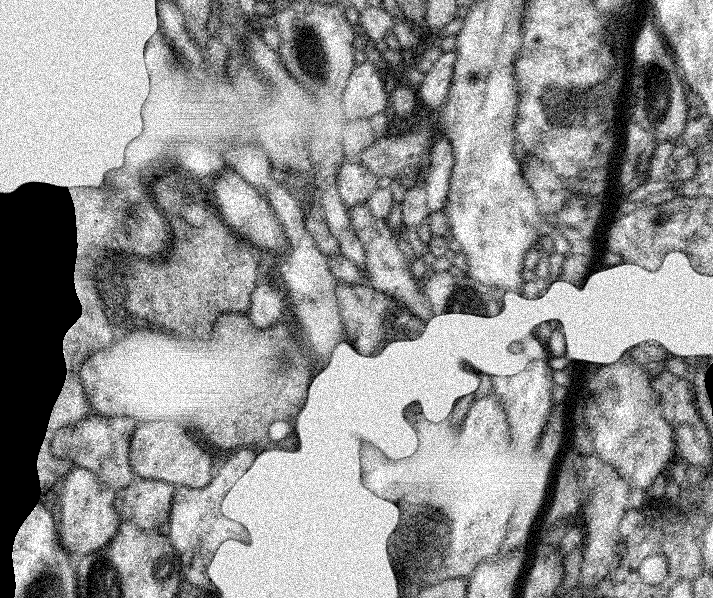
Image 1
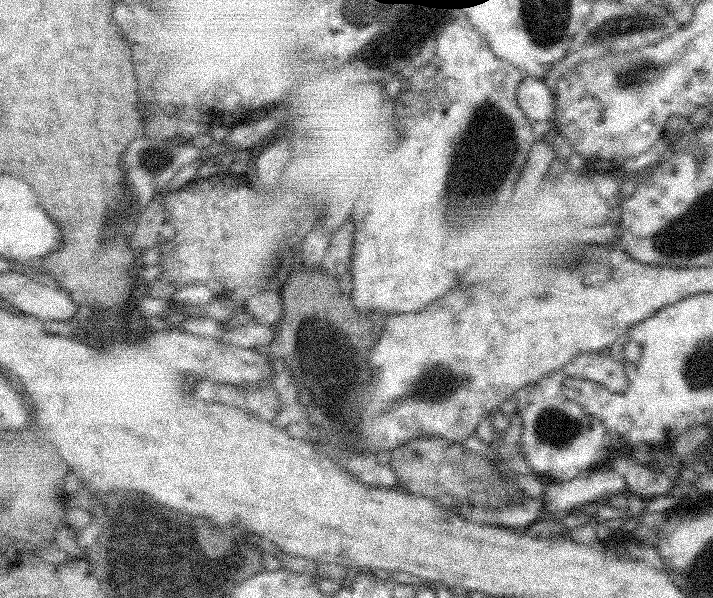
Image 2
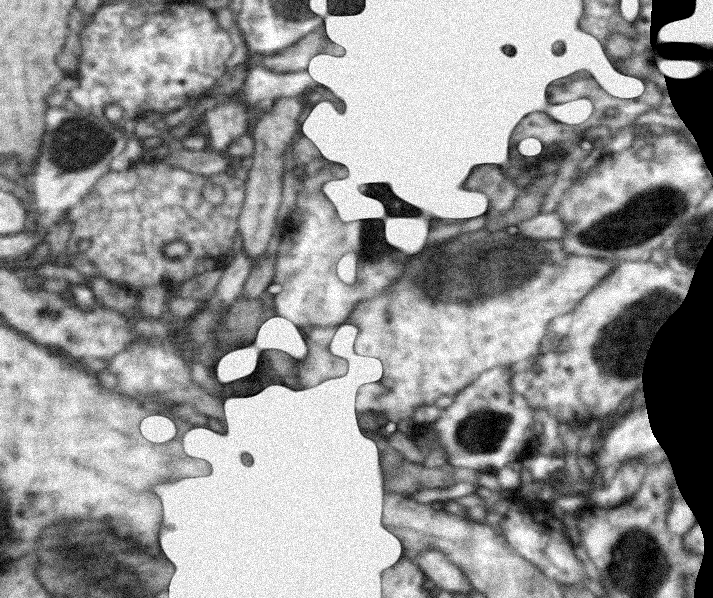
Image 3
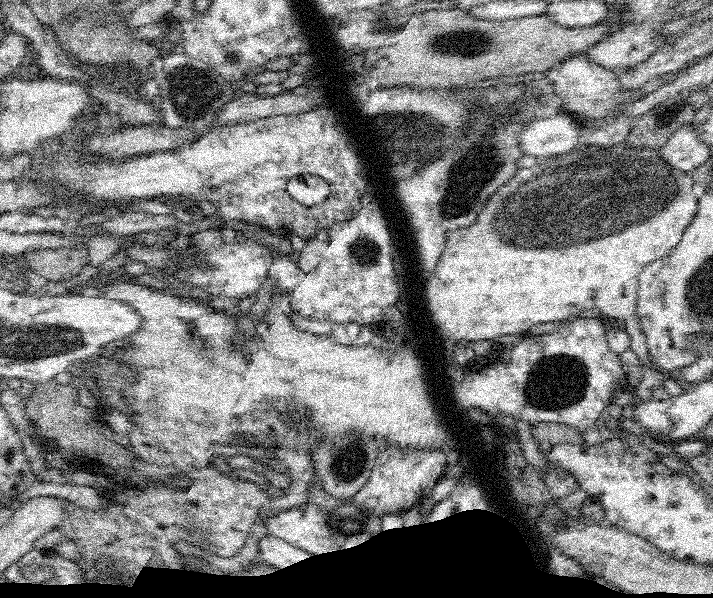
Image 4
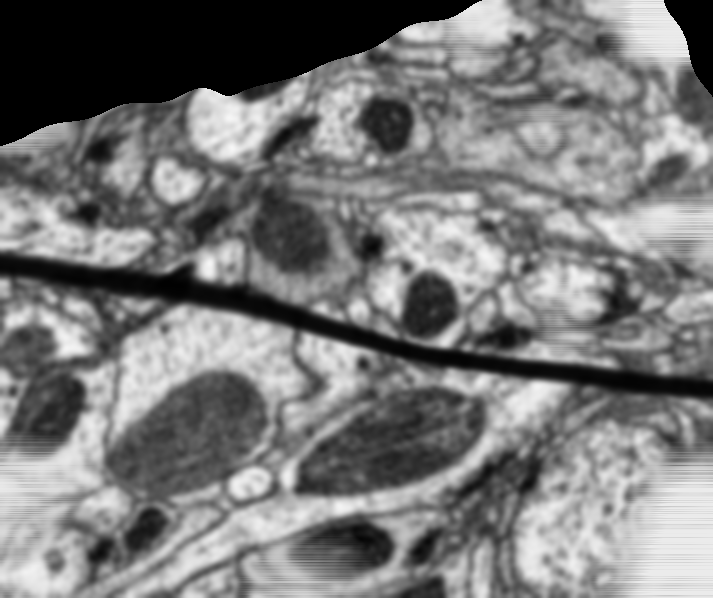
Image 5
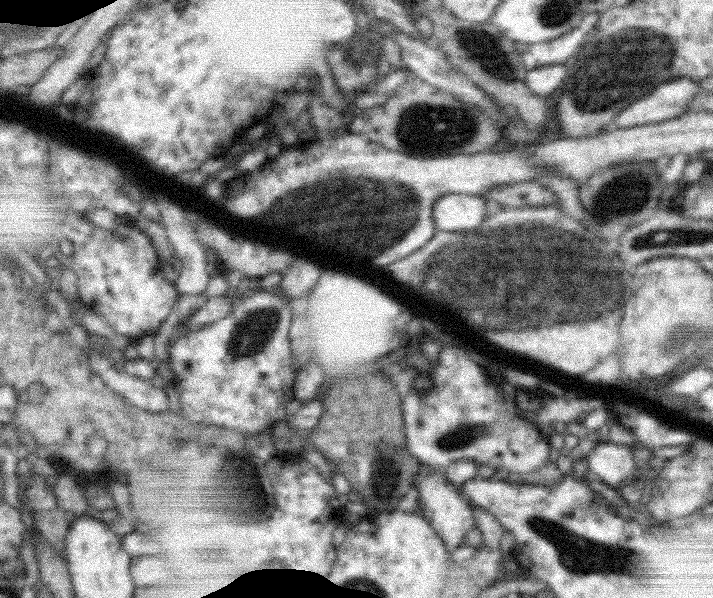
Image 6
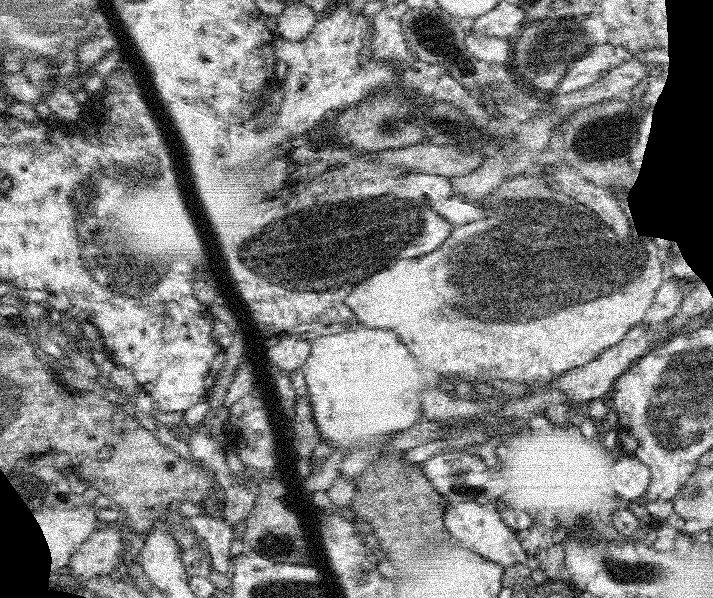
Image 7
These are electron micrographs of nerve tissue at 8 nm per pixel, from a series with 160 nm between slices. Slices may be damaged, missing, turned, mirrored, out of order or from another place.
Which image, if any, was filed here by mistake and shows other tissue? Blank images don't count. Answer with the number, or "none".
1

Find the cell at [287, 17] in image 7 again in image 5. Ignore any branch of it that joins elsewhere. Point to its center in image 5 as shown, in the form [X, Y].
[483, 572]

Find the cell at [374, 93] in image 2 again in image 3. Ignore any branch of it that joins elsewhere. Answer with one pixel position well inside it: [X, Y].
[264, 189]

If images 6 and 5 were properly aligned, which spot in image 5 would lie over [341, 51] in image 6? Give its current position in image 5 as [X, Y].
[464, 578]

